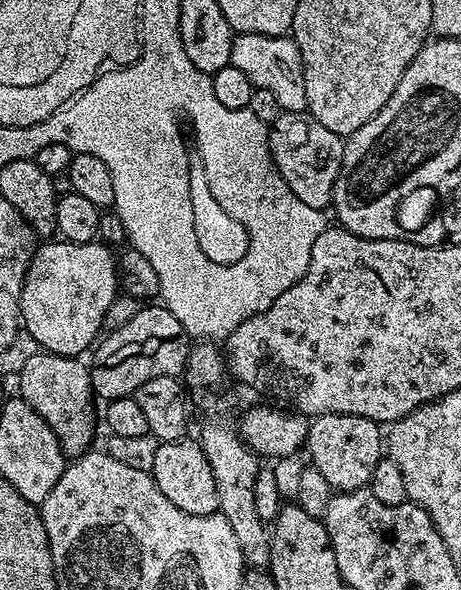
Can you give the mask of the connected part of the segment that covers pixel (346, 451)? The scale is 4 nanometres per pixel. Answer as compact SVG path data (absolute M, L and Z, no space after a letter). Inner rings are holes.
M319 414L310 422L305 449L310 450L309 461L328 480L331 491L361 490L369 487L372 472L384 457L384 430L364 416Z

